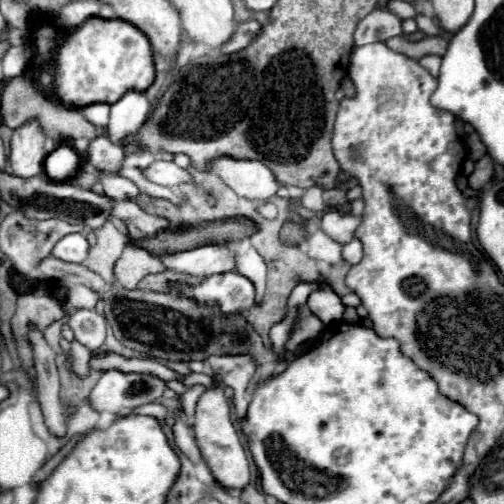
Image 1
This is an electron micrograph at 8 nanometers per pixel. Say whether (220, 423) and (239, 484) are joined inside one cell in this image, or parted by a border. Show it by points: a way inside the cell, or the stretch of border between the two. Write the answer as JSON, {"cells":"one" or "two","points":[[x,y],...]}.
{"cells":"one","points":[[236,452]]}

